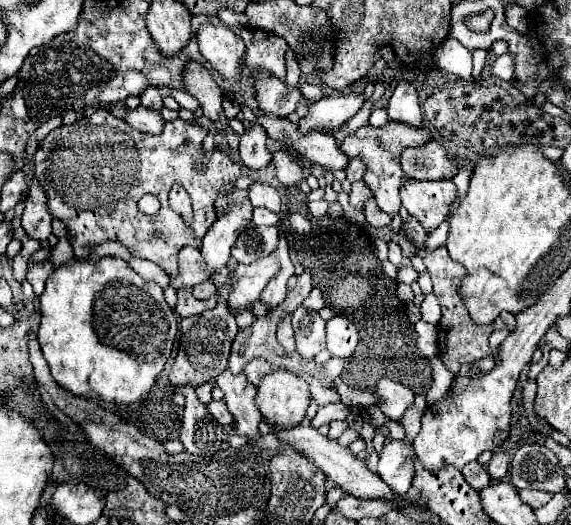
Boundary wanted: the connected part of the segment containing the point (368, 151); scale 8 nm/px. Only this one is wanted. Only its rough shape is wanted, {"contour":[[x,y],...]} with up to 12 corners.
{"contour":[[361,126],[341,148],[365,162],[377,206],[399,214],[399,186],[413,182],[401,152],[425,146],[427,128]]}

